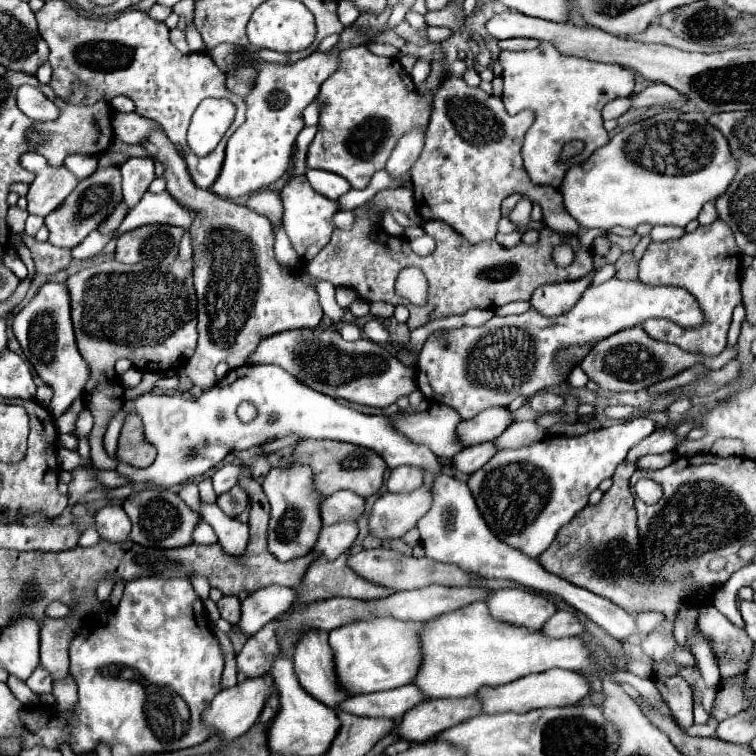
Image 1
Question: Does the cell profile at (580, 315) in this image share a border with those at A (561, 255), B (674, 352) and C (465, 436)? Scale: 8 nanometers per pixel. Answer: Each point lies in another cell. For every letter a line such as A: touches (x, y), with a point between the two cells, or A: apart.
A: apart
B: touches (617, 332)
C: touches (483, 410)

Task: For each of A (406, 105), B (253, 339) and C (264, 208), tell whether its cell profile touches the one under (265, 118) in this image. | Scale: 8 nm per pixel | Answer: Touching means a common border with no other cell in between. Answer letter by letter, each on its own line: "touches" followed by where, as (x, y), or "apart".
A: touches (328, 77)
B: touches (221, 196)
C: touches (255, 192)

